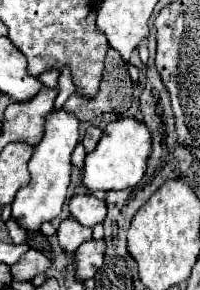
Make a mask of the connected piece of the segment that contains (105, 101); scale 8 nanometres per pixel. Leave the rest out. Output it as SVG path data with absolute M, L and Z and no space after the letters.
M109 49L103 65L105 69L103 69L97 95L93 99L85 99L83 95L75 93L63 105L65 109L77 113L81 121L91 123L97 115L103 115L103 113L119 115L131 107L133 83L129 77L127 61L123 61L123 57L115 49Z

